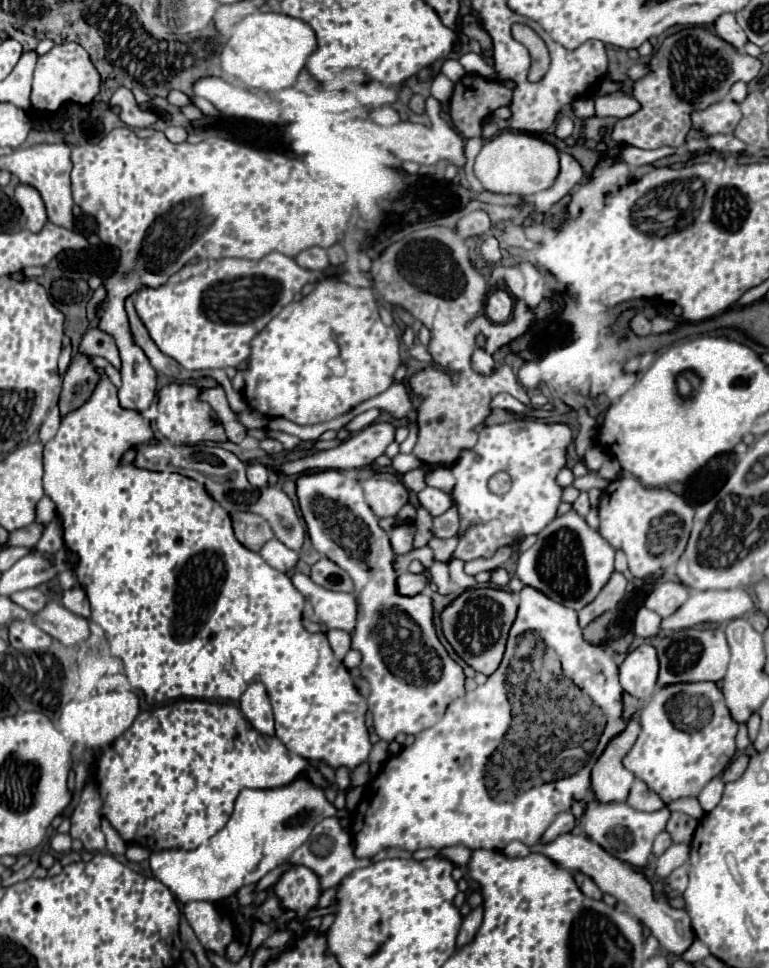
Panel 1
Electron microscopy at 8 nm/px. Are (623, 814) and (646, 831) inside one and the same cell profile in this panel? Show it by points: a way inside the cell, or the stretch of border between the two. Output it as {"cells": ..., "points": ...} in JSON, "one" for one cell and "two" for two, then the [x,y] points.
{"cells":"one","points":[[630,812],[649,827]]}

